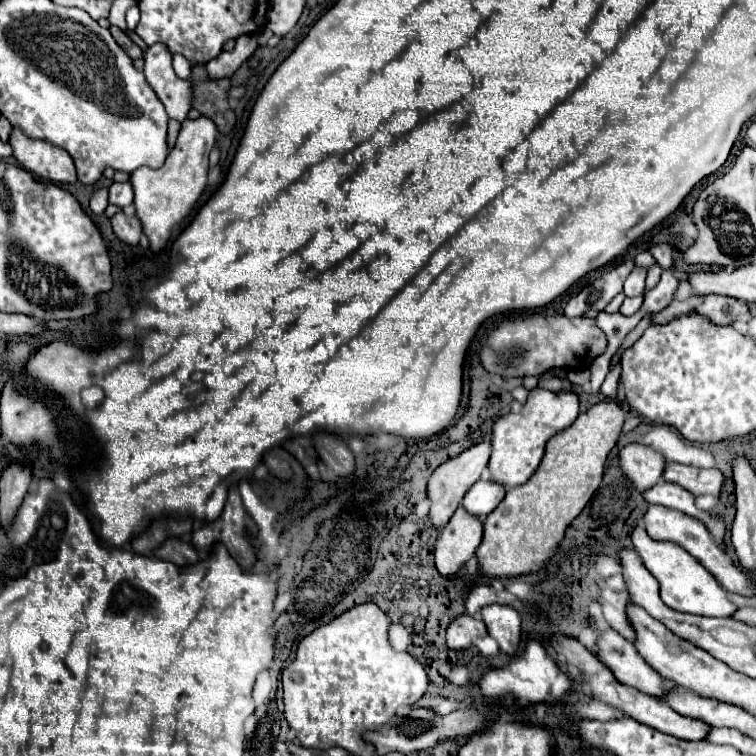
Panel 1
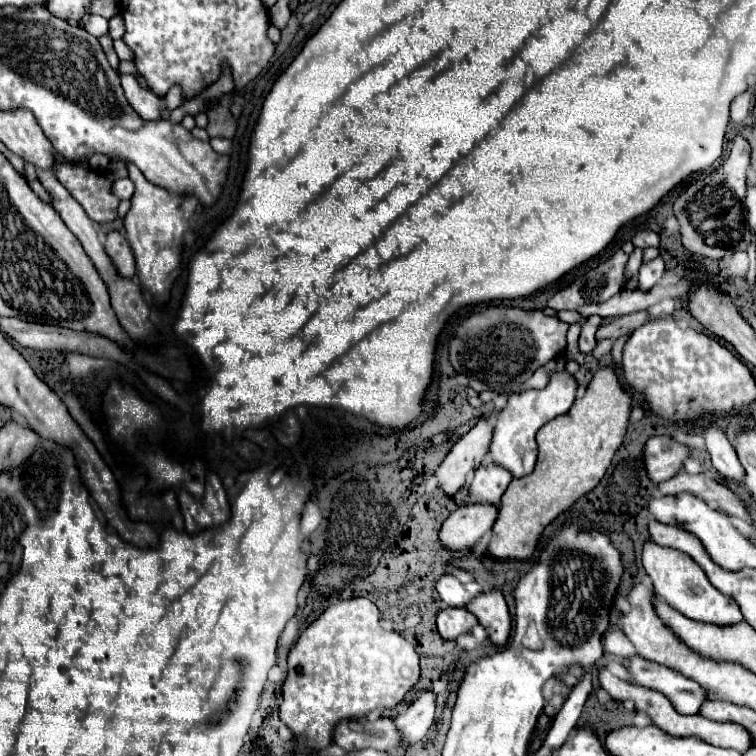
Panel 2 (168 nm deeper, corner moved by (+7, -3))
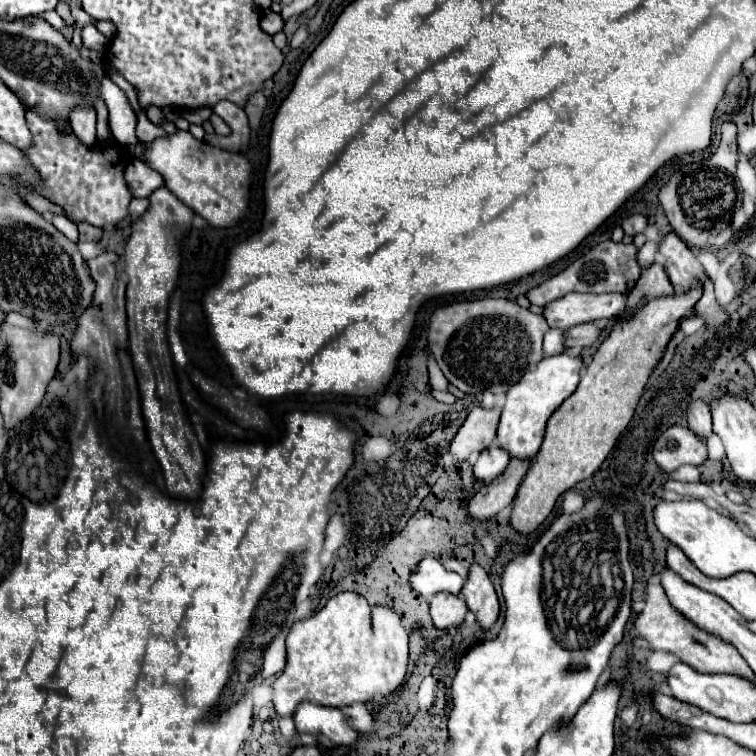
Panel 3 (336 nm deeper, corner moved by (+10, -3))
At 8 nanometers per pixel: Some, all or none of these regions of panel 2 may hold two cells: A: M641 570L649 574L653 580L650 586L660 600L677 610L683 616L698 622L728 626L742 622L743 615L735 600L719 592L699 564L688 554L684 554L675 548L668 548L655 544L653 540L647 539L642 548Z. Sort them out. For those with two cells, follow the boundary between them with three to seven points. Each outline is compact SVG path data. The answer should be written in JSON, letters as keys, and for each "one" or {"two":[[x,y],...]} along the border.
{"A":"one"}

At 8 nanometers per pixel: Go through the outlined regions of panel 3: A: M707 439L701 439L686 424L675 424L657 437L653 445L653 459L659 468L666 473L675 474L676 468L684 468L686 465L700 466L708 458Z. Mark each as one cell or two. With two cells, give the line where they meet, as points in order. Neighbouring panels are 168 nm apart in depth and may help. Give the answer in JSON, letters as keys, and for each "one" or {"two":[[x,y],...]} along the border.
{"A":"one"}

